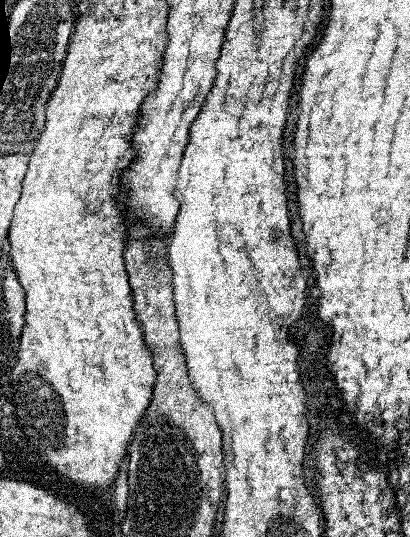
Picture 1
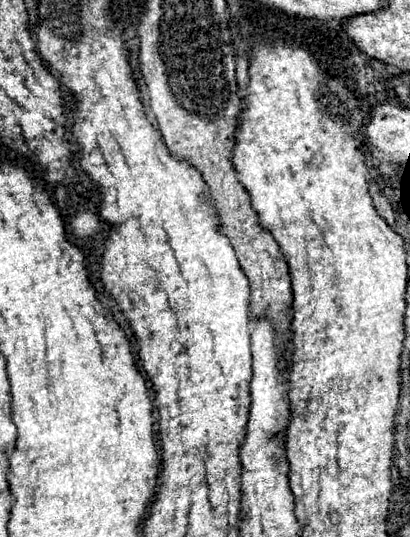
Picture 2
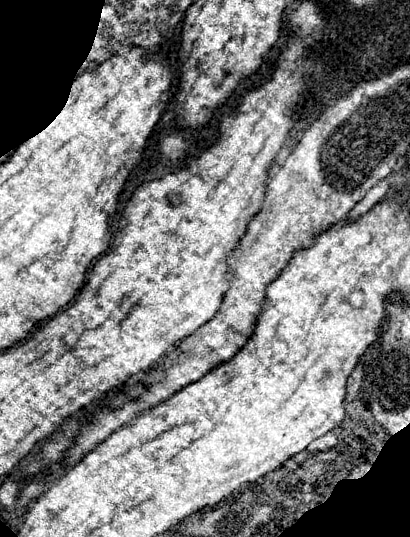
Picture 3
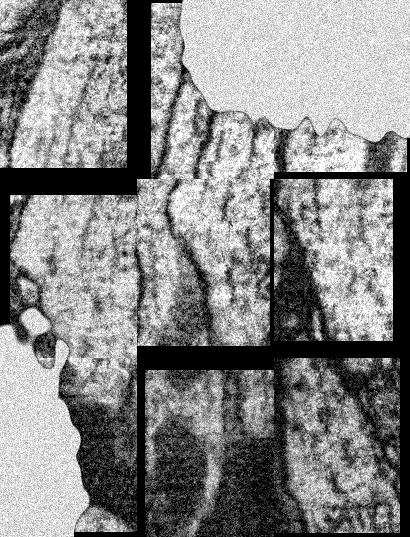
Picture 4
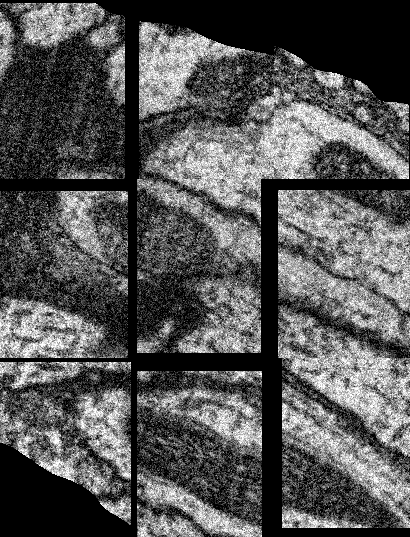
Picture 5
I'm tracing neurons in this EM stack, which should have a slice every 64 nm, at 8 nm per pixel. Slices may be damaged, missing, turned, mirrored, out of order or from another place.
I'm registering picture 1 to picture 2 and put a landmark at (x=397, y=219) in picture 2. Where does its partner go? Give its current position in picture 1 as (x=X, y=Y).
(x=7, y=273)

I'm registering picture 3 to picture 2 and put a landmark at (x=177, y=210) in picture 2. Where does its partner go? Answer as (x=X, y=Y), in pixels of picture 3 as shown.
(x=236, y=212)

